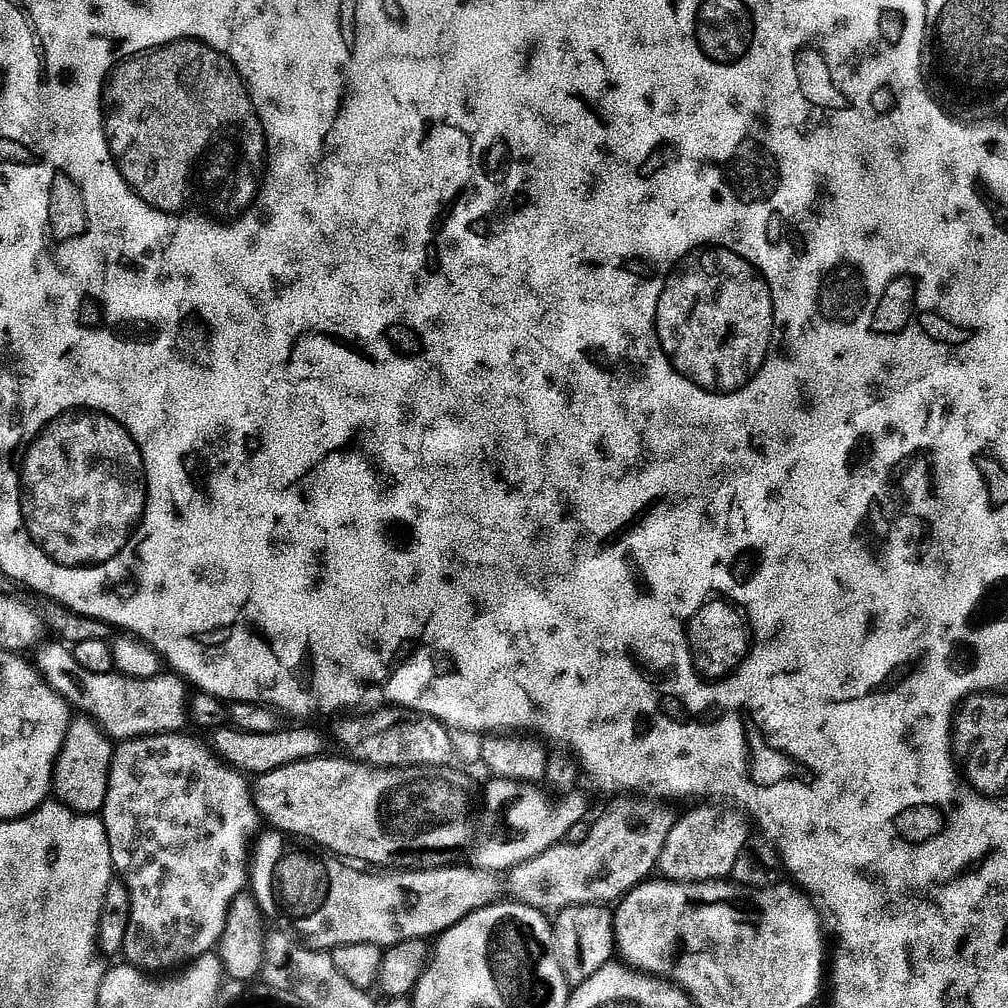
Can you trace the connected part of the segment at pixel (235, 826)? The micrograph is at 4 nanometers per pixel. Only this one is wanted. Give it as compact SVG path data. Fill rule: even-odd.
M172 732L117 743L112 754L110 786L102 813L110 842L112 867L115 875L127 886L130 894L130 926L126 930L126 942L122 956L133 968L139 968L149 974L164 974L169 970L187 966L198 957L209 955L219 945L230 906L234 902L234 898L238 898L238 894L245 891L250 880L250 840L248 844L248 838L252 831L254 834L261 827L259 824L262 824L262 817L256 810L254 794L250 789L249 777L242 772L236 772L227 764L221 763L209 747L205 745L203 747L184 736Z

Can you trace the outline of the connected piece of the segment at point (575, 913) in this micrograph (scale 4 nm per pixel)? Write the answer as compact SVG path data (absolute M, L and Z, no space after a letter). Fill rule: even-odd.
M583 904L567 908L554 916L552 944L556 947L562 974L566 974L569 989L582 986L602 966L613 963L616 951L616 918L611 907L603 904Z

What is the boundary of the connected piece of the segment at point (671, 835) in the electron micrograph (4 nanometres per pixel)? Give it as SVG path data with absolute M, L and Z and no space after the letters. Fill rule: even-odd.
M696 808L686 813L672 829L667 829L658 865L659 875L680 884L723 881L731 877L735 862L745 855L747 840L748 836L738 821L723 820L712 808Z

